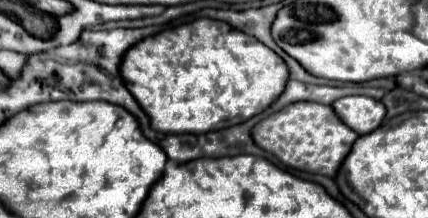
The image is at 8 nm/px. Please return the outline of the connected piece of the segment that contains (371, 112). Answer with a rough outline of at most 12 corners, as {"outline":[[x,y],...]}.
{"outline":[[342,97],[336,115],[358,135],[382,125],[386,107],[372,97]]}

